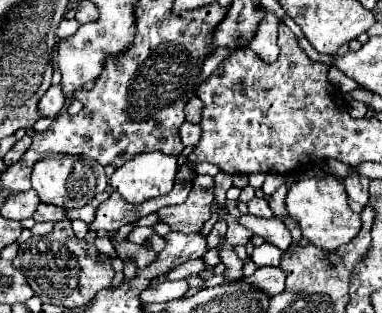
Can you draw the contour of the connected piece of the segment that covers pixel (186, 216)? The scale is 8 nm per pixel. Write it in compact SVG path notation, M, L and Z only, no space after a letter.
M195 176L189 198L179 206L161 208L157 212L159 222L167 224L173 232L183 234L193 234L195 230L201 230L201 226L211 218L213 186L215 184L211 176Z

